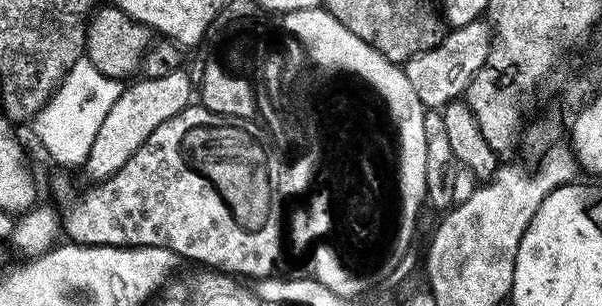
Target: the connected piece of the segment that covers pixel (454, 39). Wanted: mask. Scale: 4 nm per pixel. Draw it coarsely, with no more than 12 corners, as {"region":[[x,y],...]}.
{"region":[[485,20],[450,29],[404,63],[431,110],[458,101],[483,68]]}

